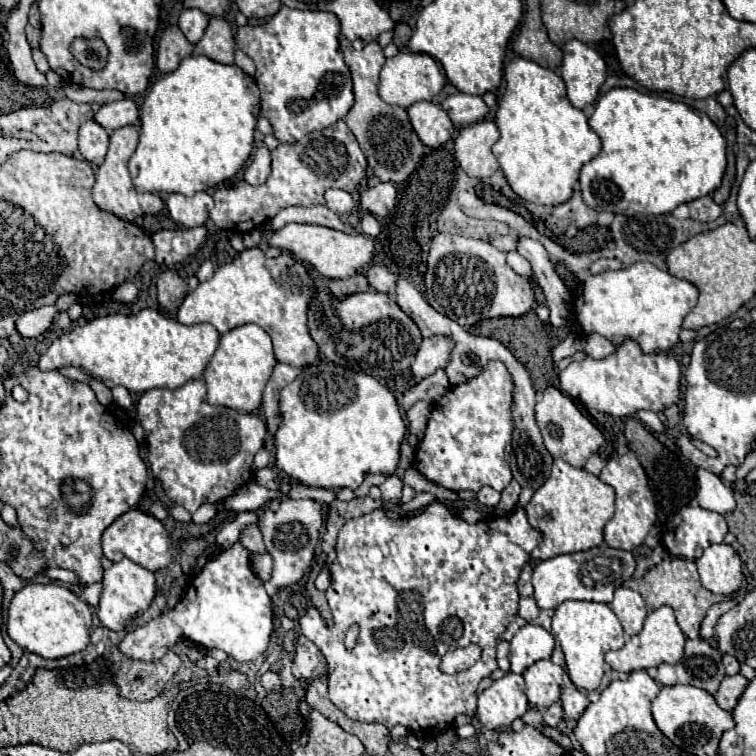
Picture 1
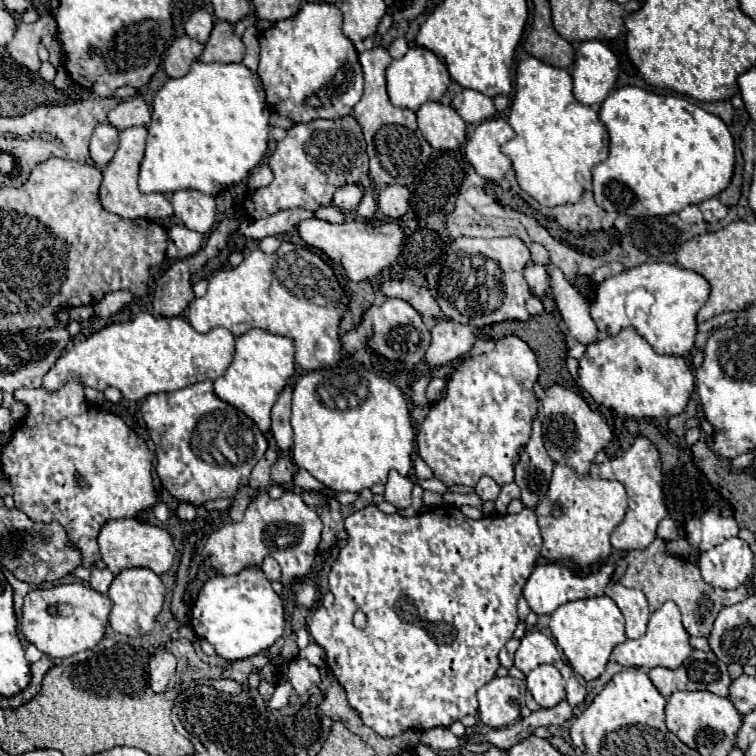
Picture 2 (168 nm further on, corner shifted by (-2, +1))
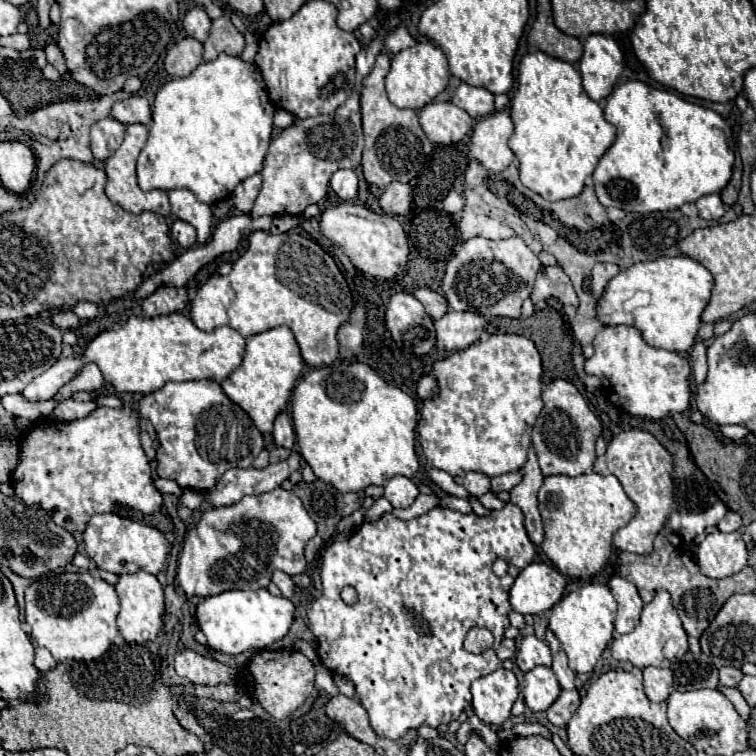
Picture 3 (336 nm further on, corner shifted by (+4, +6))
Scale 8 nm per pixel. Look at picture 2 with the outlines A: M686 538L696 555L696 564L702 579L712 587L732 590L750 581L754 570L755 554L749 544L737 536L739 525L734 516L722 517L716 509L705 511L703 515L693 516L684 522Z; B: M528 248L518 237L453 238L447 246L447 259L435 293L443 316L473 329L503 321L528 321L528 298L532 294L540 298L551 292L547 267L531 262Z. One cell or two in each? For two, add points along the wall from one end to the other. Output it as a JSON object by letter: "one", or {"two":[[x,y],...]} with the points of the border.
{"A":{"two":[[737,536],[726,538],[697,556]]},"B":{"two":[[531,263],[524,270],[523,277],[532,293]]}}

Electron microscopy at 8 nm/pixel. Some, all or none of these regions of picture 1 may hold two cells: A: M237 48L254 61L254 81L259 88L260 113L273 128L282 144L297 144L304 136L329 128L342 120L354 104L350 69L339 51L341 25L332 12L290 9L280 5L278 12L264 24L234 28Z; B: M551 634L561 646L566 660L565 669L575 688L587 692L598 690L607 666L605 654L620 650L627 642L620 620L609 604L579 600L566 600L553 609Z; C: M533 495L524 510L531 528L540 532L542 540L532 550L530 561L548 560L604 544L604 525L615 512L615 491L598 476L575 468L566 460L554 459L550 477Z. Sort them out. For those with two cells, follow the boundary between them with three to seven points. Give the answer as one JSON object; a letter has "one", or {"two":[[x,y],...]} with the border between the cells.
{"A":"one","B":"one","C":"one"}

